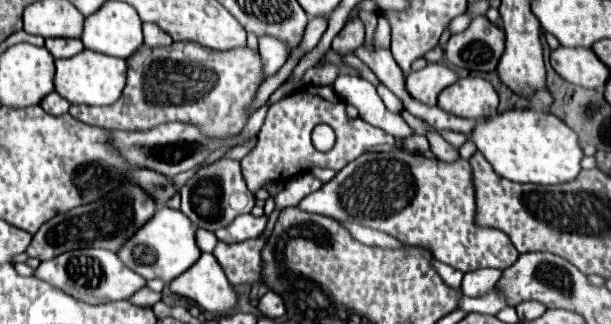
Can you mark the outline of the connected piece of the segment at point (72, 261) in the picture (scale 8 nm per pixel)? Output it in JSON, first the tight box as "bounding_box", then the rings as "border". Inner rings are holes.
{"bounding_box":[35,248,145,304],"border":[[[85,248],[85,250],[71,250],[65,254],[59,254],[57,258],[45,260],[35,270],[35,276],[41,280],[47,280],[55,288],[61,288],[69,296],[99,304],[99,302],[111,302],[111,300],[125,300],[131,294],[135,294],[139,288],[145,286],[145,278],[127,268],[121,258],[115,252],[99,250],[99,248]]]}

